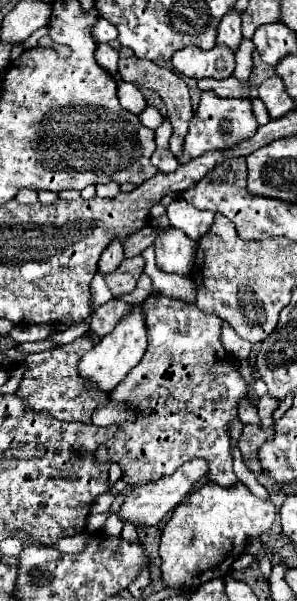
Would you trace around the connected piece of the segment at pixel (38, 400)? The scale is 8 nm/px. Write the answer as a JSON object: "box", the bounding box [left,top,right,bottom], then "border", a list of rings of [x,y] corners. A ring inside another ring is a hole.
{"box":[17,337,107,423],"border":[[[79,337],[77,341],[63,345],[59,349],[49,349],[43,353],[33,353],[25,359],[27,371],[17,389],[17,397],[21,397],[35,411],[47,411],[59,421],[81,421],[91,423],[93,411],[107,401],[105,393],[97,393],[93,387],[85,385],[77,375],[77,361],[89,351],[93,343],[87,337]]]}

